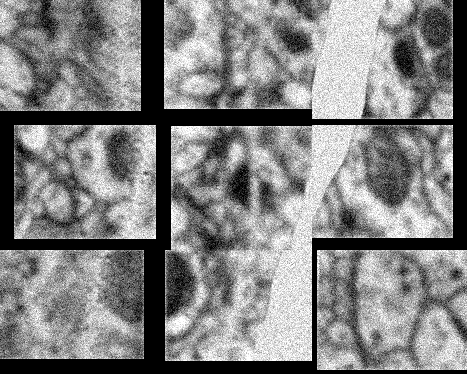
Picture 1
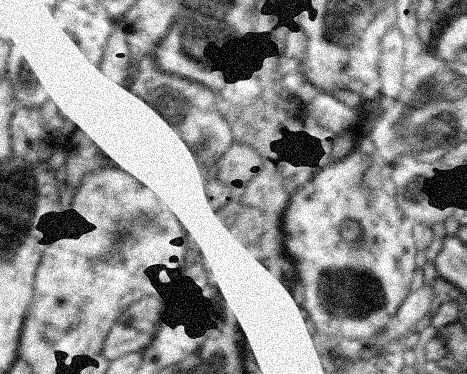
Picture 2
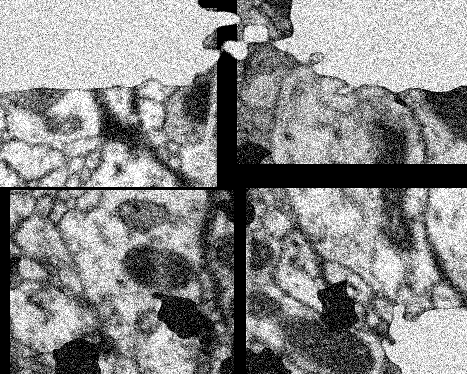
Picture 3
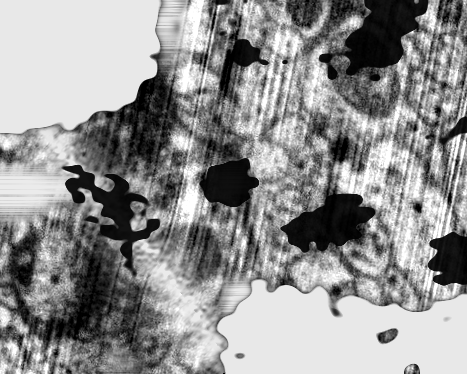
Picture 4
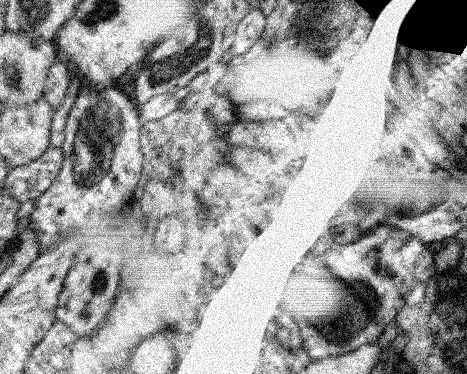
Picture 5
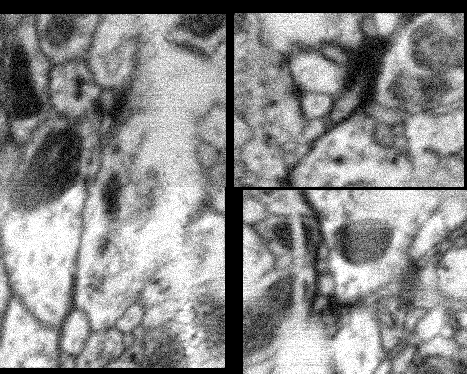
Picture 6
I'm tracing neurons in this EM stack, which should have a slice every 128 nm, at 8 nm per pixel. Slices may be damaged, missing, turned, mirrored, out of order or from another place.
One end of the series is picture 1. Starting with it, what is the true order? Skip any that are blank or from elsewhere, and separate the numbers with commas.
1, 5, 4, 2, 6, 3

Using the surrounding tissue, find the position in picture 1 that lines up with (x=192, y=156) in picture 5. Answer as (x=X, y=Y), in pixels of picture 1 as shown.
(x=247, y=155)

